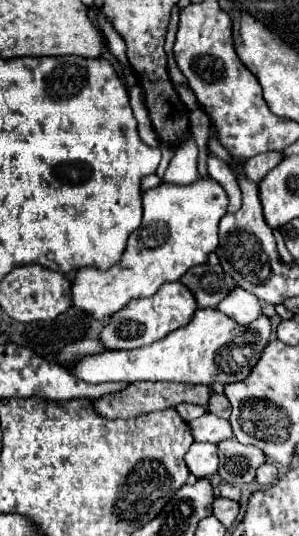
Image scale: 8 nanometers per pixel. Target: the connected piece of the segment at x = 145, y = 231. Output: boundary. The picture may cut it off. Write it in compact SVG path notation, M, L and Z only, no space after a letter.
M204 176L192 184L160 184L152 190L146 190L142 194L142 208L144 208L142 224L138 230L130 234L128 248L122 260L108 270L82 268L74 278L74 284L72 284L74 306L86 310L96 320L110 318L114 312L126 306L132 298L152 296L164 282L176 282L180 280L182 274L186 274L188 268L204 264L208 260L208 254L214 252L218 246L218 224L228 210L228 194L216 180L212 180L210 176Z

